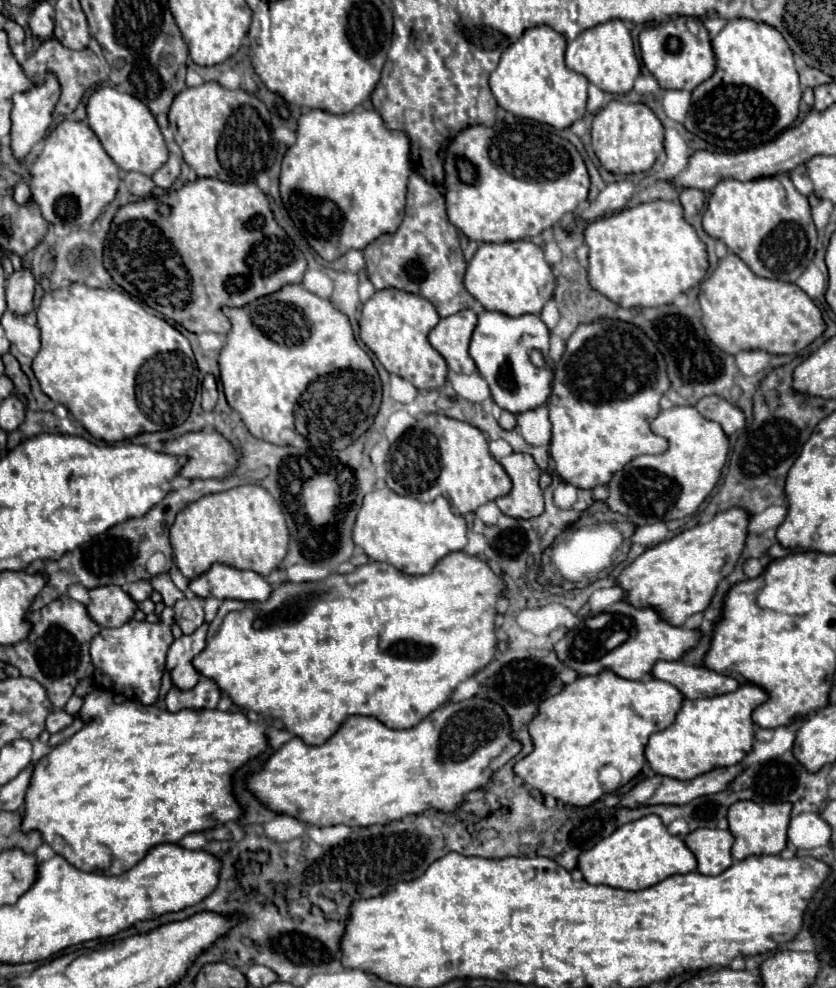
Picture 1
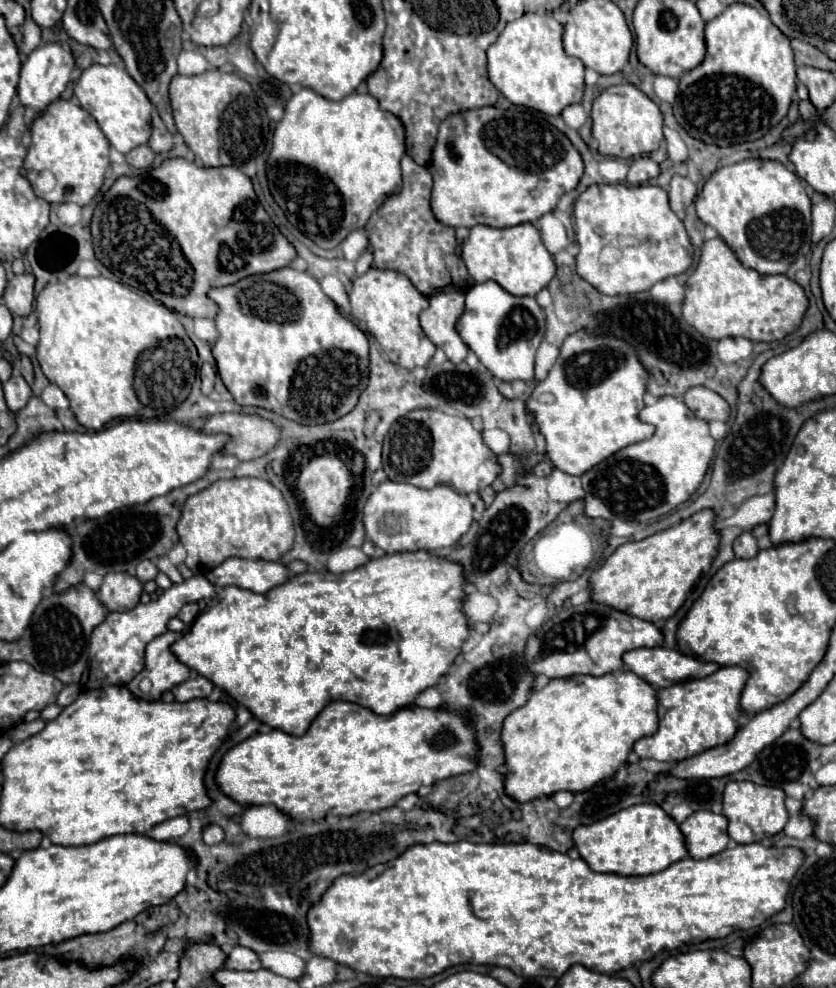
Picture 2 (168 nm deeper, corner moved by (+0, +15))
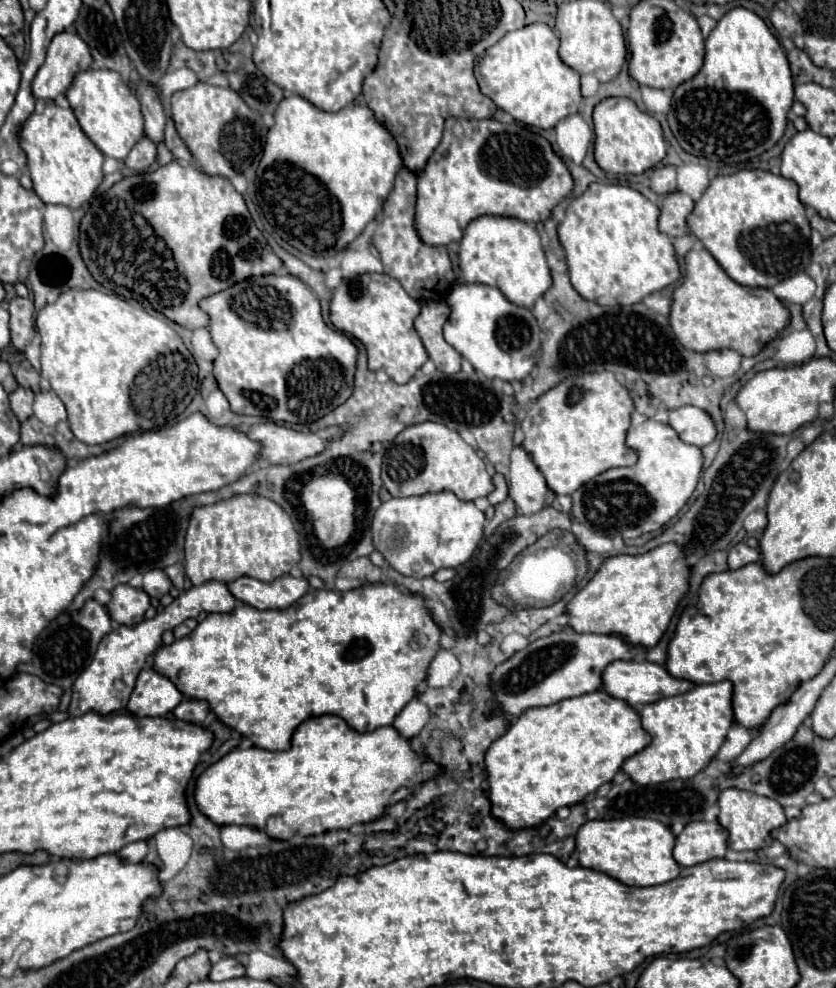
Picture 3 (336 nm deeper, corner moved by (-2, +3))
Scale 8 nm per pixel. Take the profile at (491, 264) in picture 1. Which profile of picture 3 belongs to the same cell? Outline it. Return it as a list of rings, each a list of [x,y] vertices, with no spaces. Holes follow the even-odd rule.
[[[492,215],[474,219],[464,231],[458,255],[466,283],[496,287],[514,305],[532,307],[536,299],[540,299],[552,287],[552,275],[540,243],[540,235],[532,225],[520,219]]]

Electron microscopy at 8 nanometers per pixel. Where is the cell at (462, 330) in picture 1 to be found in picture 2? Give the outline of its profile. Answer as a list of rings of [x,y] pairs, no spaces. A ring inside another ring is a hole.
[[[442,291],[428,297],[430,305],[420,313],[420,325],[426,337],[440,347],[452,363],[464,361],[468,347],[456,331],[456,321],[464,313],[462,291]]]

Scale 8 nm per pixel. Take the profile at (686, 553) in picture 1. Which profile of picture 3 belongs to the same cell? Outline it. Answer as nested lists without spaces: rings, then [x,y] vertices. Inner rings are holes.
[[[664,543],[656,549],[650,549],[642,555],[616,555],[608,557],[598,573],[588,581],[588,585],[574,595],[574,599],[568,603],[566,613],[570,615],[570,627],[578,633],[604,633],[604,635],[618,635],[634,645],[654,647],[660,637],[666,633],[668,623],[672,615],[676,613],[676,607],[680,599],[690,589],[690,575],[692,567],[686,561],[686,555],[678,543]]]

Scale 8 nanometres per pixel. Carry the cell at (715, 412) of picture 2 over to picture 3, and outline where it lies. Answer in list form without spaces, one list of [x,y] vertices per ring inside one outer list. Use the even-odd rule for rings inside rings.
[[[678,407],[670,411],[668,423],[676,429],[682,441],[698,447],[706,447],[716,439],[714,419],[700,407]]]

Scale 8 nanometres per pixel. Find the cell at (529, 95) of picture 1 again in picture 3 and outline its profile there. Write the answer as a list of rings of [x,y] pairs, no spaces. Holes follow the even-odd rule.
[[[532,23],[510,31],[476,61],[476,79],[484,95],[516,121],[532,127],[552,129],[562,117],[578,113],[582,103],[580,75],[558,55],[560,39],[546,23]]]

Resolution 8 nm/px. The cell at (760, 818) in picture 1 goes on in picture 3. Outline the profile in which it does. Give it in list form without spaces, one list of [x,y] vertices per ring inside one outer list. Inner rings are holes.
[[[724,789],[718,797],[720,815],[718,823],[728,829],[728,843],[734,851],[750,851],[750,849],[766,849],[774,843],[772,831],[786,823],[786,815],[782,805],[770,797],[762,797],[750,791],[740,789]]]

